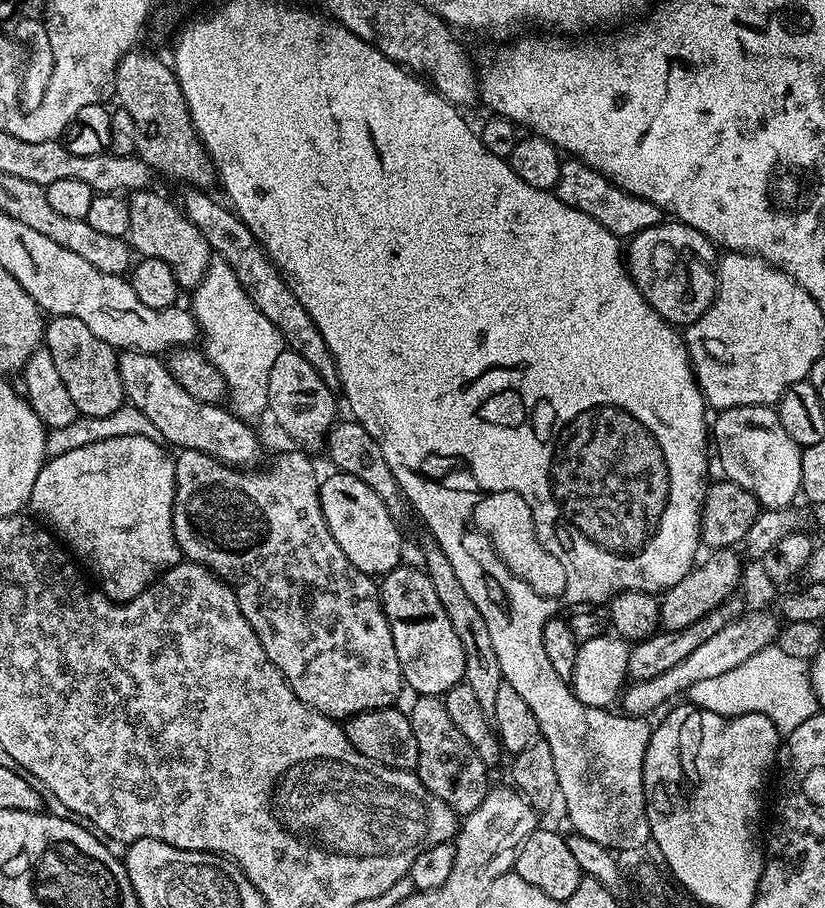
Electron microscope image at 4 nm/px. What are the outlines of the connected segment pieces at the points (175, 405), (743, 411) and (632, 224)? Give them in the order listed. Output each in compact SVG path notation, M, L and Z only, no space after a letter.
M121 351L116 369L120 371L120 384L124 387L127 403L150 418L161 441L169 440L180 450L193 448L207 452L215 460L223 460L233 466L247 465L247 460L255 458L256 436L248 429L251 427L231 411L223 412L223 407L190 398L190 394L174 382L167 363L159 355Z
M751 404L725 408L717 416L720 417L711 421L710 436L714 441L714 456L720 459L723 475L750 490L761 509L789 507L792 499L801 495L802 449L790 434L786 434L779 411L767 404Z
M568 158L561 163L555 194L566 206L574 206L588 214L594 222L598 222L606 230L610 230L617 238L631 238L642 230L652 228L661 223L662 213L658 206L646 202L640 196L632 196L611 180L607 180L601 172L596 172L588 164L575 158Z

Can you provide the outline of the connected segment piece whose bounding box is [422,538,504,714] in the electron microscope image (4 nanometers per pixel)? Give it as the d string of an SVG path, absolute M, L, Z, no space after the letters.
M431 538L425 539L424 564L422 570L430 578L434 586L434 594L438 594L438 602L442 602L442 610L450 618L450 626L454 626L454 634L458 634L458 640L462 642L462 648L466 654L466 670L463 683L474 690L478 697L478 703L482 710L489 714L494 710L494 697L498 695L498 686L504 683L502 666L498 666L498 654L494 654L494 642L490 638L490 630L486 630L486 618L478 611L478 606L470 599L470 594L462 590L462 582L454 575L454 566L450 566L450 558L438 546L438 542Z

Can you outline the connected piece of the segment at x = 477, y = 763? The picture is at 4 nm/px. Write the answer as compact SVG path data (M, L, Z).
M416 696L413 699L412 712L407 713L414 730L414 739L418 741L418 762L415 773L442 802L446 802L457 814L467 814L482 806L482 798L490 791L488 776L490 769L478 758L474 746L466 742L466 737L458 726L454 726L443 699L439 696Z

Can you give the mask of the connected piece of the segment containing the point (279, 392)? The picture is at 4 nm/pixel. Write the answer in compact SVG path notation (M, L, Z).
M291 350L278 354L274 367L270 369L268 412L290 439L305 444L300 445L305 449L312 448L315 444L323 445L338 420L336 399L334 393L326 386L326 382L322 382L318 370L314 370L314 366L306 362L306 358Z

